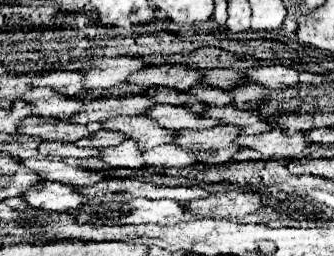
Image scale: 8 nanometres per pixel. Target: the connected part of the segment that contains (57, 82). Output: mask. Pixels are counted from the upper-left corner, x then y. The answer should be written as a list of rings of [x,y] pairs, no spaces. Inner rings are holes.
[[[53,71],[53,73],[47,73],[39,79],[35,79],[33,85],[35,87],[51,87],[61,93],[77,95],[79,89],[83,87],[83,73],[81,71]]]

